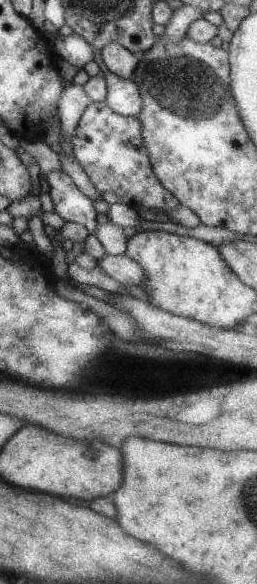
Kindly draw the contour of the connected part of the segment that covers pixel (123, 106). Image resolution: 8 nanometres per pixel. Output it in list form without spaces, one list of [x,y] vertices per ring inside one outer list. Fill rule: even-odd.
[[[103,69],[107,93],[105,103],[110,110],[124,116],[137,117],[142,110],[142,99],[137,84]]]

